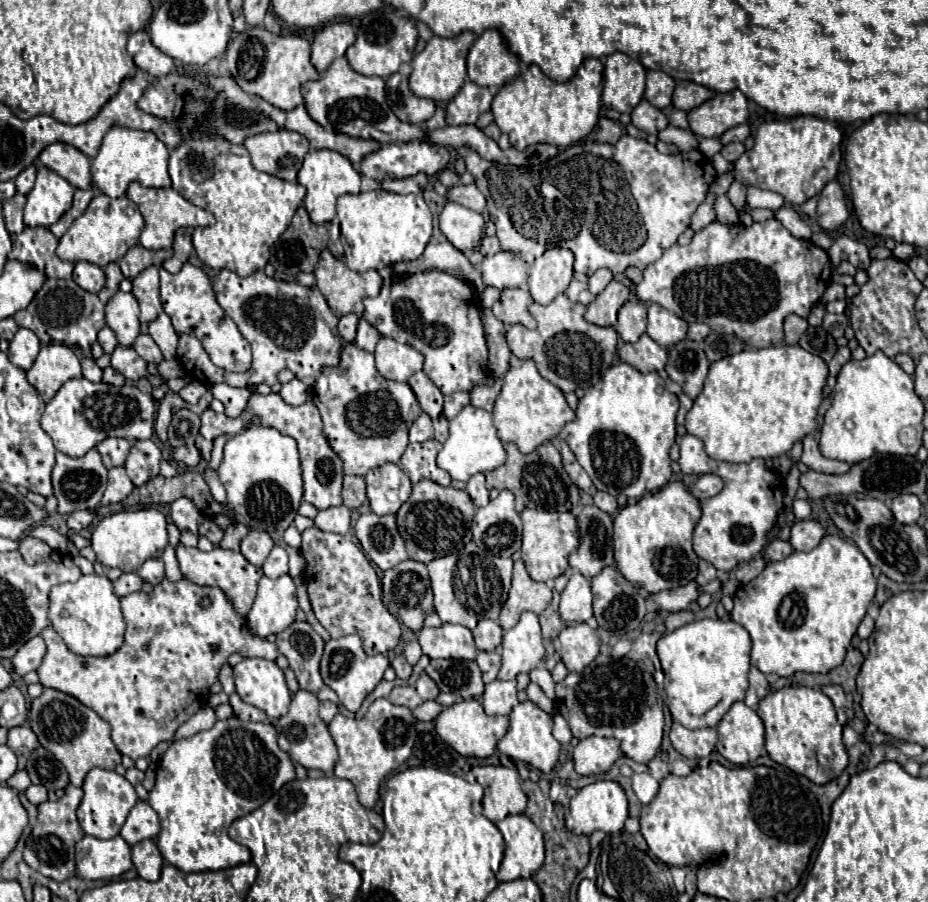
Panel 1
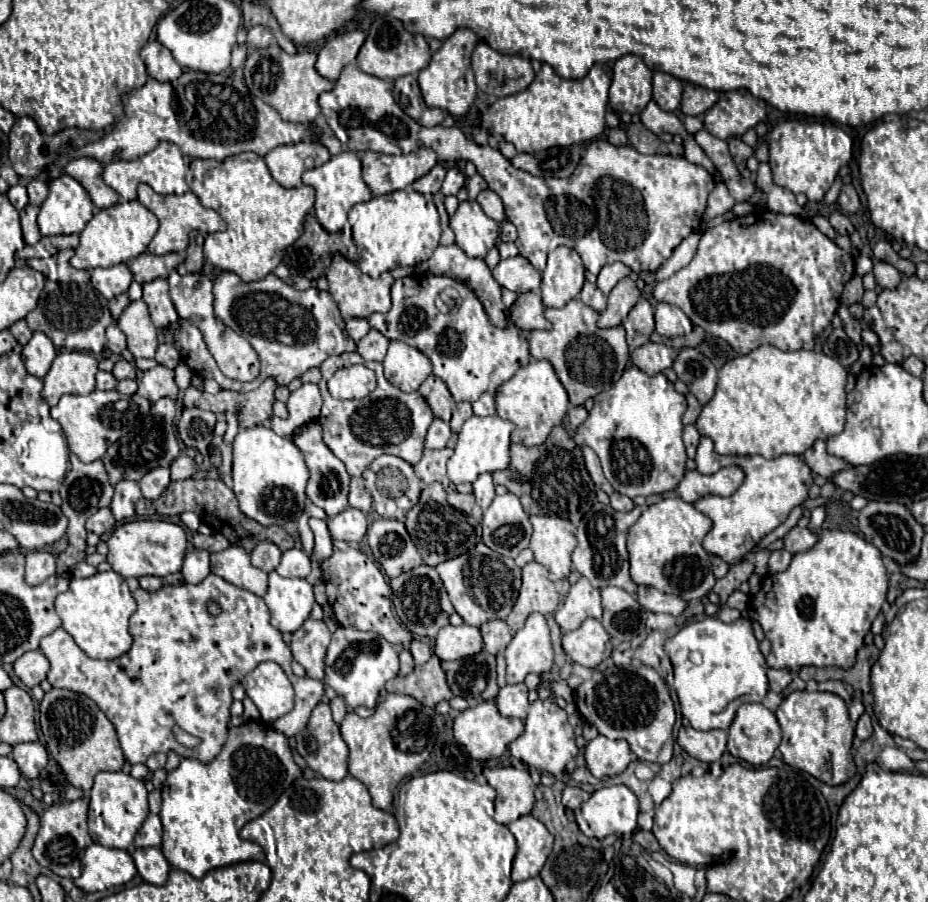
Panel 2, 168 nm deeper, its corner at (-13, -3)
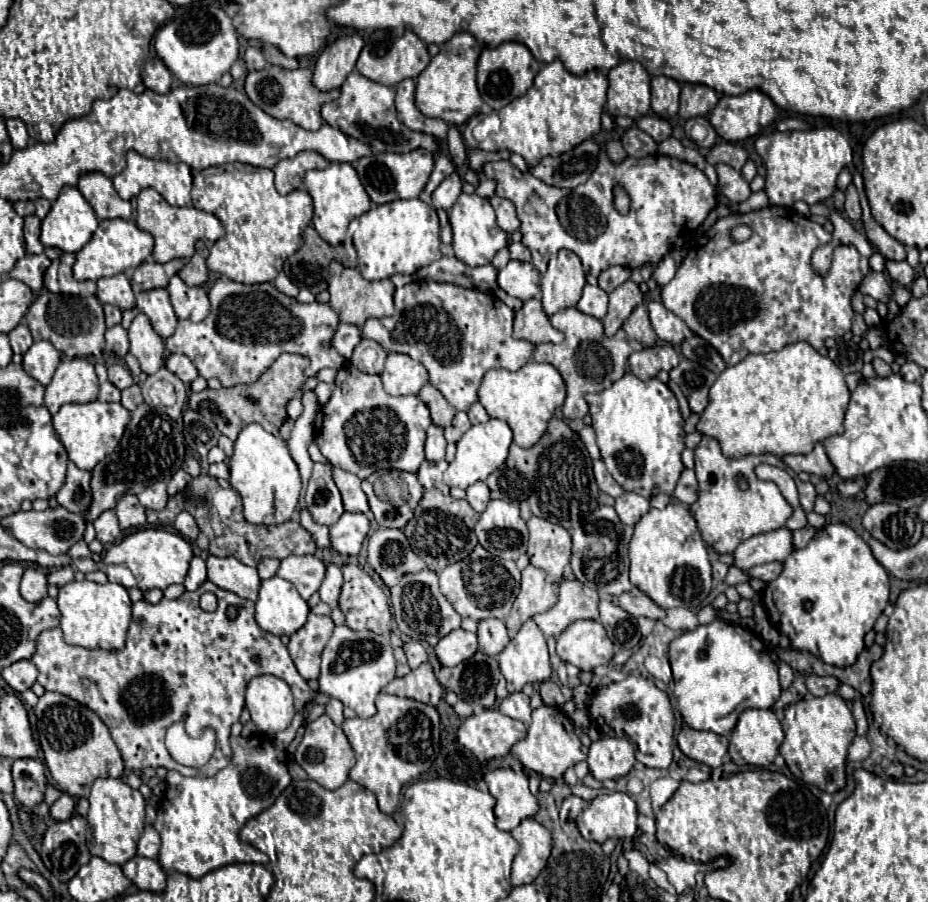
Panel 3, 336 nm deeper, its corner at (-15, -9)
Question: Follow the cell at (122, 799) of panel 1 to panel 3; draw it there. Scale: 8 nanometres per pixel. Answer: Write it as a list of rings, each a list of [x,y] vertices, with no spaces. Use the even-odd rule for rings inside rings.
[[[99,778],[93,782],[91,794],[89,794],[89,834],[87,834],[87,846],[93,856],[103,858],[109,864],[123,866],[127,860],[131,860],[137,852],[137,842],[143,834],[145,826],[145,800],[139,794],[139,790],[129,788],[123,780],[115,778]]]

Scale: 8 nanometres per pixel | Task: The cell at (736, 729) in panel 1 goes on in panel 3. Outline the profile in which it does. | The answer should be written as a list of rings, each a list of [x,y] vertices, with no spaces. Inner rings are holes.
[[[749,708],[739,716],[729,738],[729,756],[735,764],[773,764],[785,734],[773,710]]]

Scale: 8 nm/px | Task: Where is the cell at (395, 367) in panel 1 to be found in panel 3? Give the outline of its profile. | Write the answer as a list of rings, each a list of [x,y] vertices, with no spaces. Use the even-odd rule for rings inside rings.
[[[389,354],[385,370],[381,372],[383,388],[391,396],[419,394],[421,386],[429,382],[427,368],[421,362],[411,360],[407,354]]]

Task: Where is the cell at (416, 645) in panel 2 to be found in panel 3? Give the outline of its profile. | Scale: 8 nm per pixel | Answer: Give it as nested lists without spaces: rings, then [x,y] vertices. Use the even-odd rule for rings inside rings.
[[[411,640],[411,642],[407,642],[407,644],[403,646],[403,650],[405,650],[407,662],[409,662],[411,668],[417,668],[419,664],[427,662],[427,652],[425,652],[425,648],[423,648],[419,642]]]

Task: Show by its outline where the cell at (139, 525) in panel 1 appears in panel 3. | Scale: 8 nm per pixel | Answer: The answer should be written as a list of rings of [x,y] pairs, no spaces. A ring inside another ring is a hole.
[[[145,528],[129,534],[123,542],[113,544],[101,562],[101,570],[111,582],[117,582],[125,588],[139,588],[143,592],[151,588],[165,590],[169,584],[183,584],[191,558],[191,544],[183,536],[159,528]]]

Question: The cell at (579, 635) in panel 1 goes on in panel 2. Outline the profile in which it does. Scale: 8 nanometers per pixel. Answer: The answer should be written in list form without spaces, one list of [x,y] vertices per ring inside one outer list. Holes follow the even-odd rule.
[[[589,618],[581,624],[581,628],[563,634],[563,650],[575,664],[597,668],[611,654],[609,634],[599,620]]]

